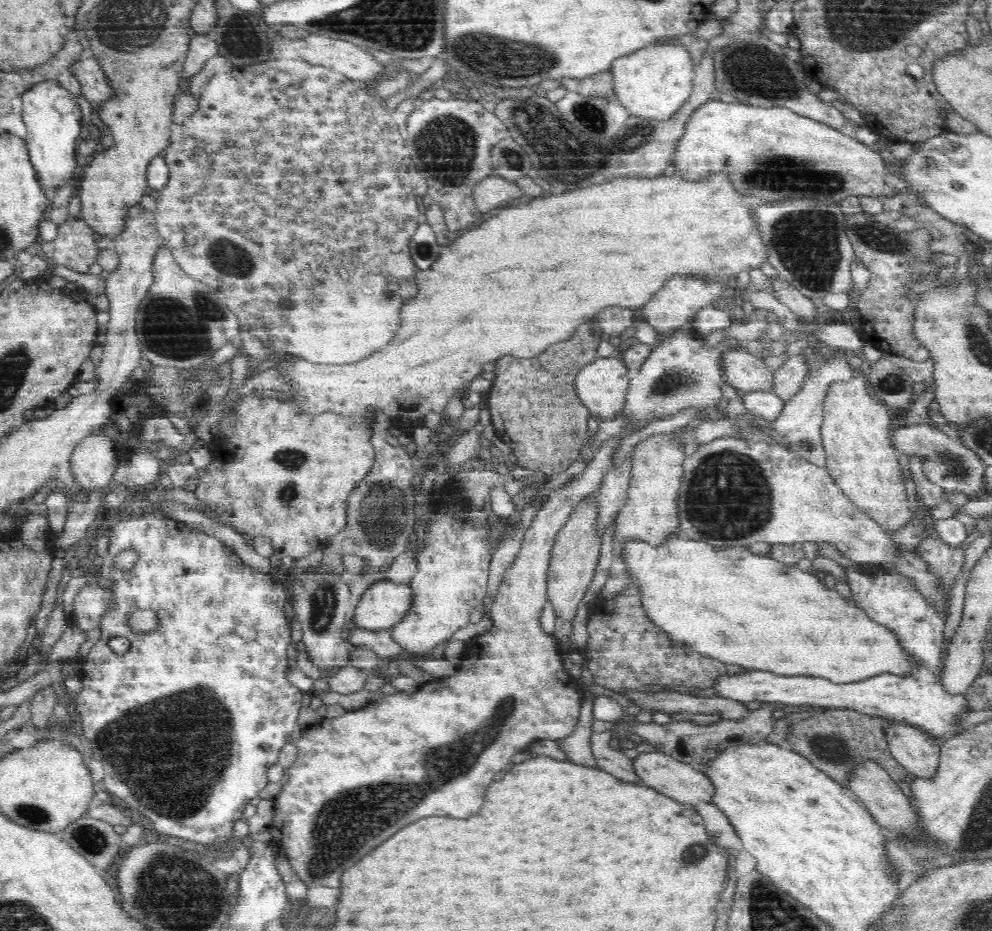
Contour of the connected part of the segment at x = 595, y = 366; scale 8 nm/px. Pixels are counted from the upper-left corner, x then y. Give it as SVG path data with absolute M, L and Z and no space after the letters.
M598 358L596 362L583 366L575 374L575 392L588 407L590 416L597 421L609 421L619 417L622 414L623 406L630 386L630 377L627 373L627 367L622 360L617 358Z

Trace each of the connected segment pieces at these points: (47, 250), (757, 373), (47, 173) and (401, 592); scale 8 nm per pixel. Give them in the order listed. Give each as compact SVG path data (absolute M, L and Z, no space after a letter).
M68 214L66 221L58 225L58 236L52 242L43 241L38 252L56 264L86 274L96 262L96 243L94 232L84 219Z
M746 350L729 351L722 358L724 377L734 389L745 393L768 393L773 391L773 371L763 360Z
M57 82L34 84L20 97L21 116L28 134L24 138L39 184L44 188L58 188L72 180L76 170L76 140L82 128L82 110L71 92Z
M384 579L374 582L365 593L355 599L355 626L366 630L382 630L398 624L414 606L414 590L408 584L394 584Z

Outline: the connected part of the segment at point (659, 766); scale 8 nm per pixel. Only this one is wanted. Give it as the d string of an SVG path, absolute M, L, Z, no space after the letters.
M664 752L640 753L632 759L632 764L644 786L657 790L675 802L691 805L694 808L699 802L710 803L714 798L714 785L710 777L706 777L703 771L688 763L680 762Z

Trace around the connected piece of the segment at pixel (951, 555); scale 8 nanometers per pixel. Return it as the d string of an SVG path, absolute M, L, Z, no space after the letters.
M922 539L918 543L916 554L928 563L930 570L938 573L950 585L964 566L964 546L954 548L952 543L946 543L942 539Z

